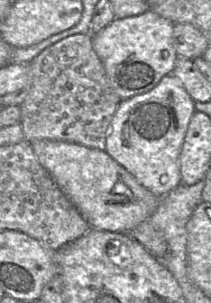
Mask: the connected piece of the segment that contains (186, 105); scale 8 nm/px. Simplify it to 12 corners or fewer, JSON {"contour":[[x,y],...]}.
{"contour":[[165,75],[119,102],[105,151],[162,198],[195,101]]}

